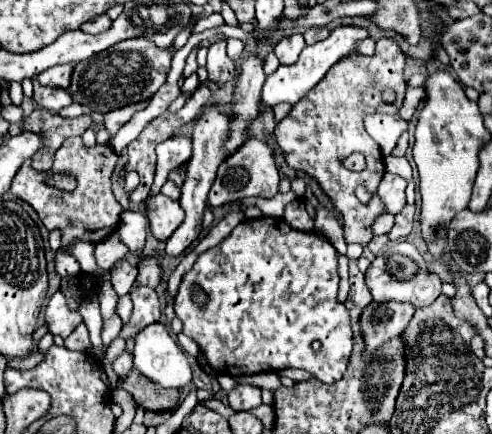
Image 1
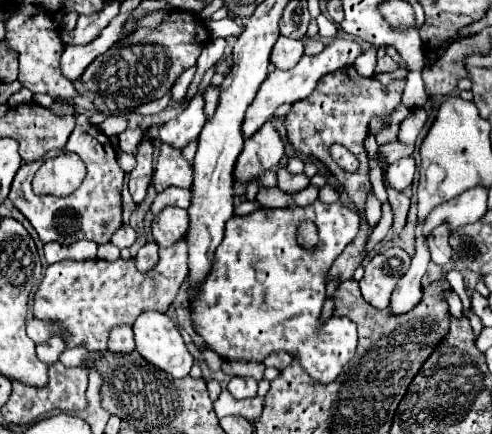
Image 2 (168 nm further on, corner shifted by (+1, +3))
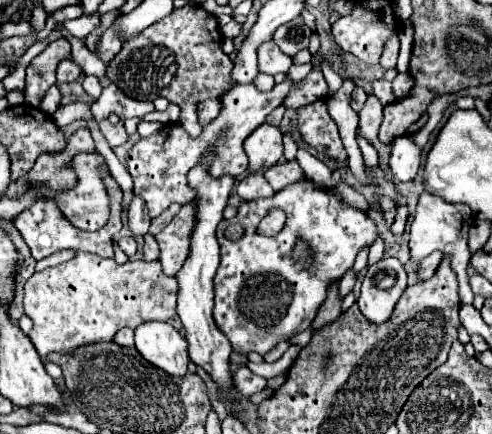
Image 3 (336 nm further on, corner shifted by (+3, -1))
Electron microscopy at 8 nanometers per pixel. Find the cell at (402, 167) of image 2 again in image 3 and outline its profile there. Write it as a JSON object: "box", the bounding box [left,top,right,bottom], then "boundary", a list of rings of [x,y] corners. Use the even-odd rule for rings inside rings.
{"box":[390,136,422,182],"boundary":[[[400,136],[394,140],[392,154],[390,154],[390,168],[396,180],[410,182],[414,180],[422,160],[422,148],[414,144],[410,136]]]}

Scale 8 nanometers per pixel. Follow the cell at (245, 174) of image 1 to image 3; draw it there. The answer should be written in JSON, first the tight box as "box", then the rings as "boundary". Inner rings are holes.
{"box":[244,124,282,170],"boundary":[[[262,124],[244,140],[244,150],[250,158],[250,170],[270,168],[282,160],[282,132],[276,126]]]}

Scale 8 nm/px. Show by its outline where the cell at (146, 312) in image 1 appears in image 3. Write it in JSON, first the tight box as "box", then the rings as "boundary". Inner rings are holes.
{"box":[24,252,176,360],"boundary":[[[76,252],[72,260],[32,274],[32,278],[24,284],[24,314],[34,322],[28,338],[32,340],[42,360],[52,352],[68,352],[100,340],[110,342],[124,326],[136,328],[152,320],[168,322],[176,314],[176,296],[176,278],[168,278],[158,262],[128,260],[126,264],[116,264],[112,258],[96,258],[88,252]]]}

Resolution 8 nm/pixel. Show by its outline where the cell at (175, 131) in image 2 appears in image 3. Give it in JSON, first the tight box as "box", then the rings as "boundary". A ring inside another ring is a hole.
{"box":[198,98,222,126],"boundary":[[[208,98],[208,100],[200,102],[200,106],[198,106],[200,124],[202,124],[202,126],[206,126],[208,122],[212,122],[212,120],[220,114],[220,108],[222,108],[220,98]]]}

